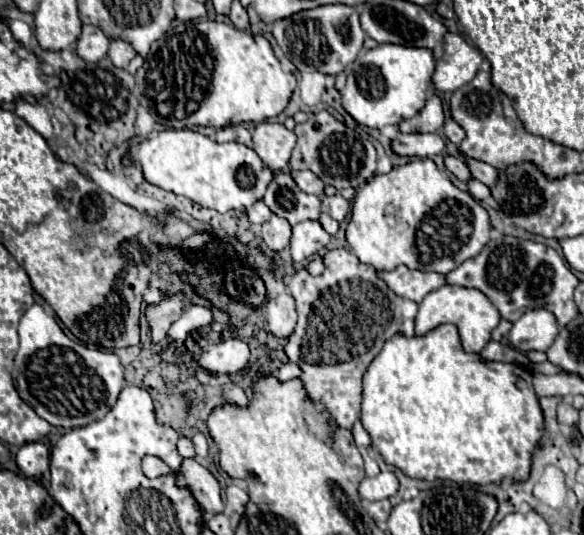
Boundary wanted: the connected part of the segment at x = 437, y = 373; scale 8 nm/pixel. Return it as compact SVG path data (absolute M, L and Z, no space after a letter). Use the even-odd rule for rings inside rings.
M452 323L438 325L436 329L428 331L426 335L404 337L404 333L396 333L396 337L390 337L384 343L382 351L374 357L374 361L368 365L368 369L364 373L364 381L362 381L362 425L370 433L372 443L380 451L384 461L394 465L394 467L398 467L398 469L402 469L408 477L426 479L426 481L446 479L446 481L472 483L472 485L486 485L486 483L502 481L504 477L512 477L512 479L524 481L528 477L528 473L530 473L532 449L540 441L540 437L544 433L544 427L542 427L542 409L540 409L540 403L538 403L538 397L536 397L534 389L520 387L516 377L518 375L514 371L514 365L510 365L510 363L492 363L492 367L490 367L480 355L466 353L462 349L458 329Z

